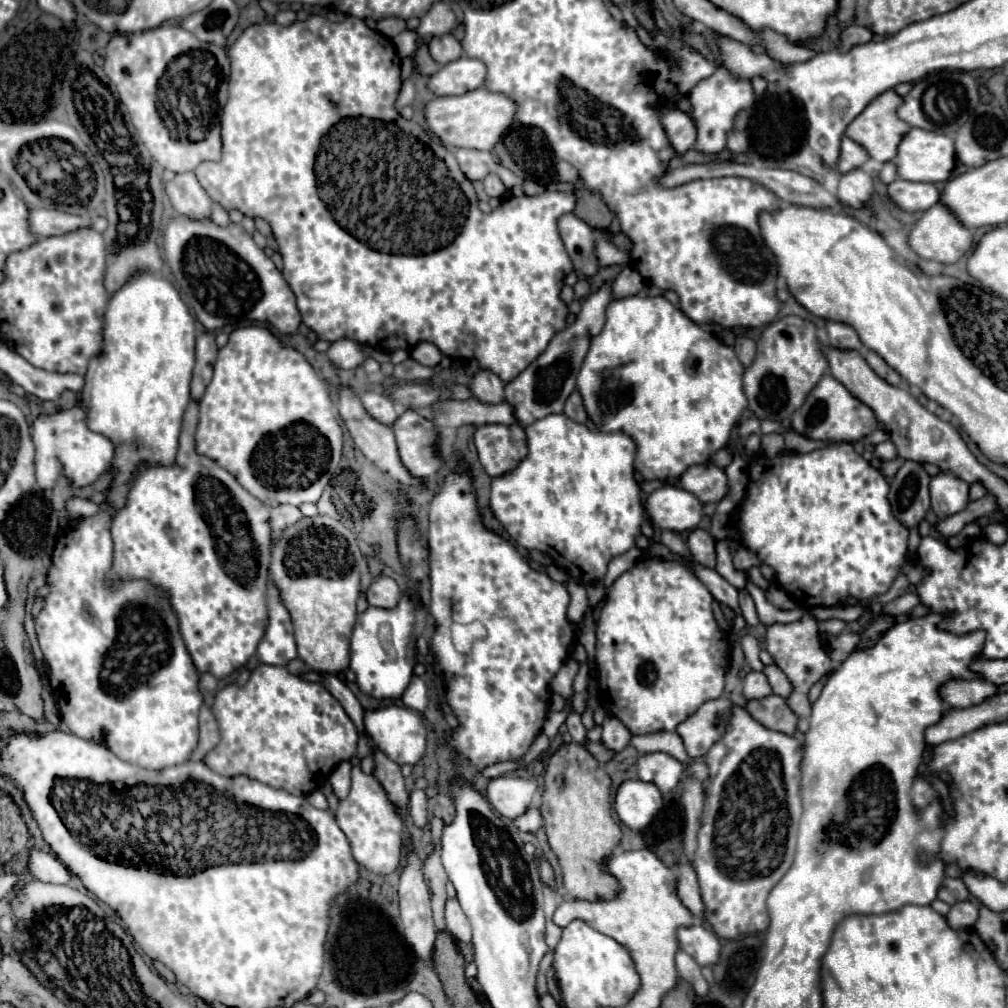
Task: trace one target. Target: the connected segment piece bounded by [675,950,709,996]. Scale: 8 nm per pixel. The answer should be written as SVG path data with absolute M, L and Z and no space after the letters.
M683 950L677 954L675 960L677 960L677 972L679 972L679 976L685 982L689 982L699 996L707 996L709 994L709 984L703 978L701 968L695 964L695 960L691 960L691 956L687 956Z

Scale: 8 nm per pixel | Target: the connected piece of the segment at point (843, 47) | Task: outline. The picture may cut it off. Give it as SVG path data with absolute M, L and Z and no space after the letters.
M847 26L841 36L839 36L839 50L841 52L849 52L851 48L859 46L859 44L867 44L875 38L875 34L869 30L869 28L863 28L863 26Z

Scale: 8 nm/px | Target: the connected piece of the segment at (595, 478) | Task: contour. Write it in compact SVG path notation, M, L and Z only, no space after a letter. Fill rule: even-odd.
M559 414L559 416L545 416L543 420L537 420L535 424L531 424L531 428L525 428L525 432L527 432L527 446L529 446L527 458L525 458L515 470L511 470L511 472L507 472L507 474L503 474L503 476L499 476L499 478L495 478L493 484L491 484L491 502L489 502L489 506L491 506L491 510L493 510L493 516L503 524L503 528L509 532L509 536L511 536L519 546L523 546L523 548L527 548L527 550L533 550L533 548L535 548L535 550L541 550L541 552L545 552L545 554L547 554L547 550L549 550L549 554L551 554L553 558L561 558L559 562L561 562L563 566L559 566L559 568L567 570L567 572L571 574L571 578L575 578L577 582L581 582L581 584L591 584L591 582L595 582L595 580L601 580L601 578L605 576L605 570L607 570L609 560L615 558L615 556L619 556L619 554L623 554L623 552L627 552L629 548L635 546L635 536L639 534L639 528L641 528L641 524L643 524L643 520L645 520L645 512L643 512L641 496L639 496L639 486L637 486L637 482L635 482L635 478L633 478L633 458L635 458L635 444L633 444L633 440L631 440L627 434L623 434L623 432L605 434L605 432L599 432L599 430L589 430L589 428L583 426L583 424L575 424L573 420L567 420L567 416L563 416L563 414ZM569 542L571 542L571 544L573 544L573 542L579 542L579 544L573 544L575 550L571 550L571 546L569 546L569 548L563 552L561 546L567 546Z

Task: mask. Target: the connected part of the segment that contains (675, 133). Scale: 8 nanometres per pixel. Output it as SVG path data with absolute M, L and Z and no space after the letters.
M665 110L663 126L667 128L669 142L679 154L685 154L697 140L697 128L693 118L681 110Z

